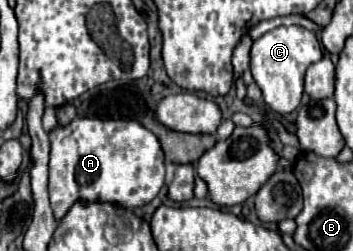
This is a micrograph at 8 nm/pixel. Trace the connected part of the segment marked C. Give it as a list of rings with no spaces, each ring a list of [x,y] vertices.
[[[300,25],[276,27],[256,39],[250,51],[250,69],[256,85],[262,91],[264,101],[280,115],[294,111],[300,105],[304,93],[304,73],[306,69],[322,59],[322,47],[314,31]]]

